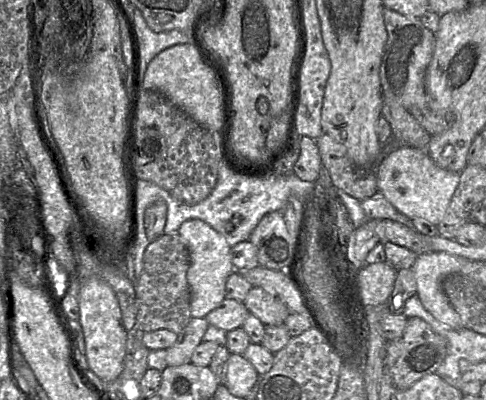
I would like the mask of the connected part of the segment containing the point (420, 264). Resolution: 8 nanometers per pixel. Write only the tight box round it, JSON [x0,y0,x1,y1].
[412,252,470,330]

